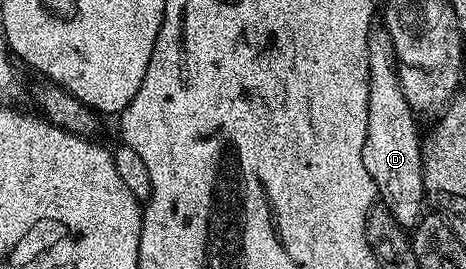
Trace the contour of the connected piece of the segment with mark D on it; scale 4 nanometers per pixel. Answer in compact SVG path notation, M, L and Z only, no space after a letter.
M383 26L369 31L367 40L369 59L369 93L367 94L367 138L363 142L363 166L375 182L380 203L391 210L402 230L417 227L427 208L421 165L422 133L417 133L418 117L413 107L403 98L403 86L397 73L395 46L391 34Z

